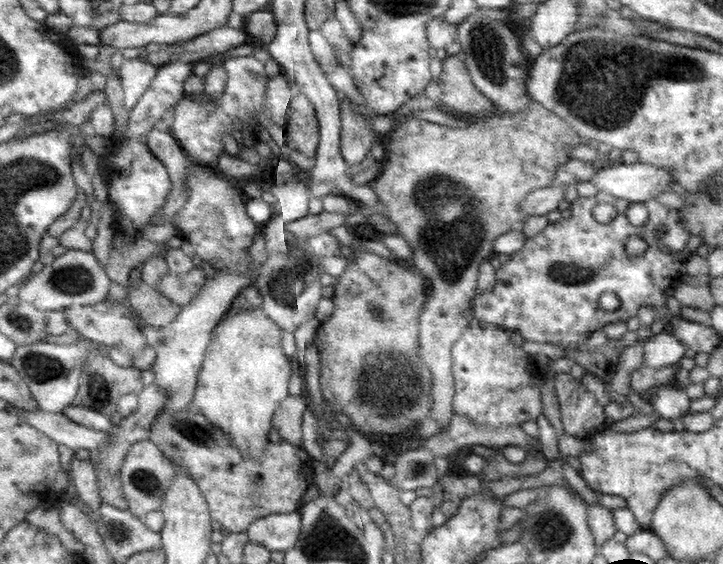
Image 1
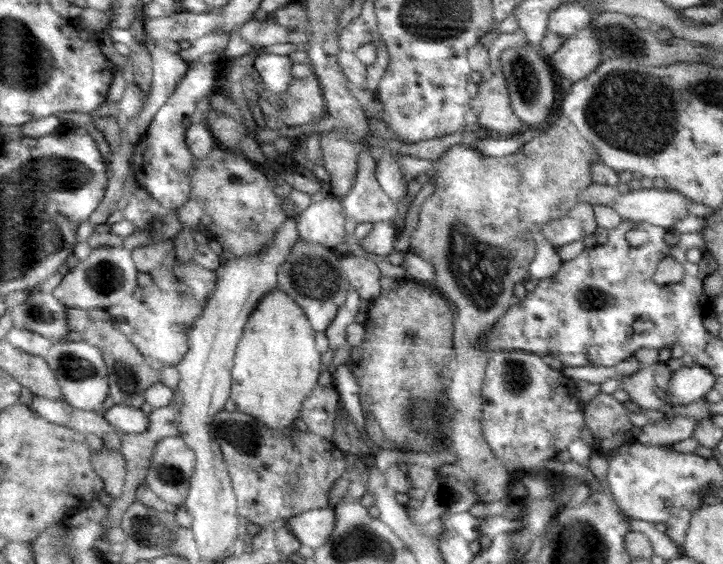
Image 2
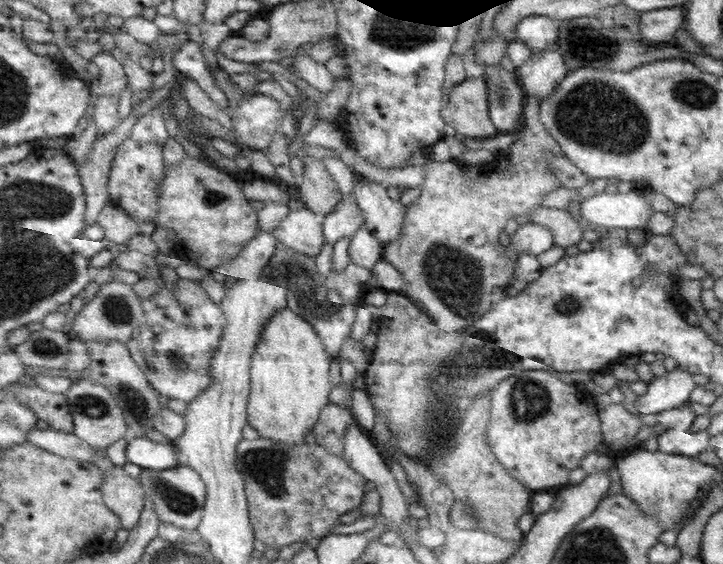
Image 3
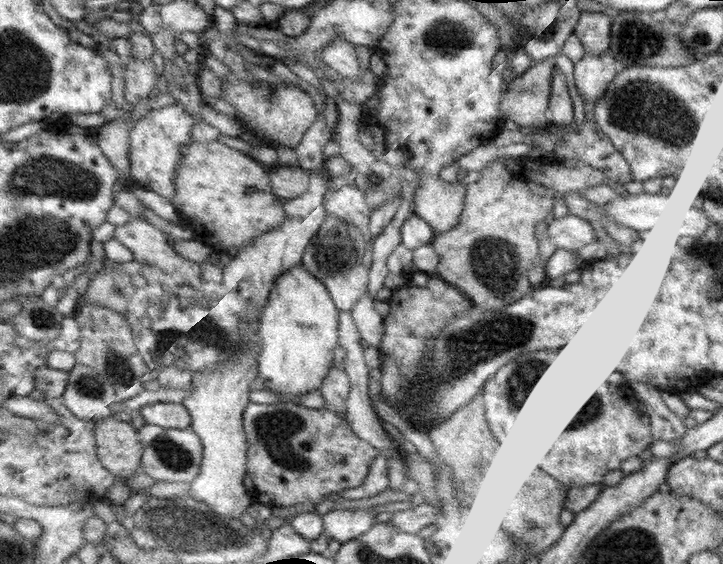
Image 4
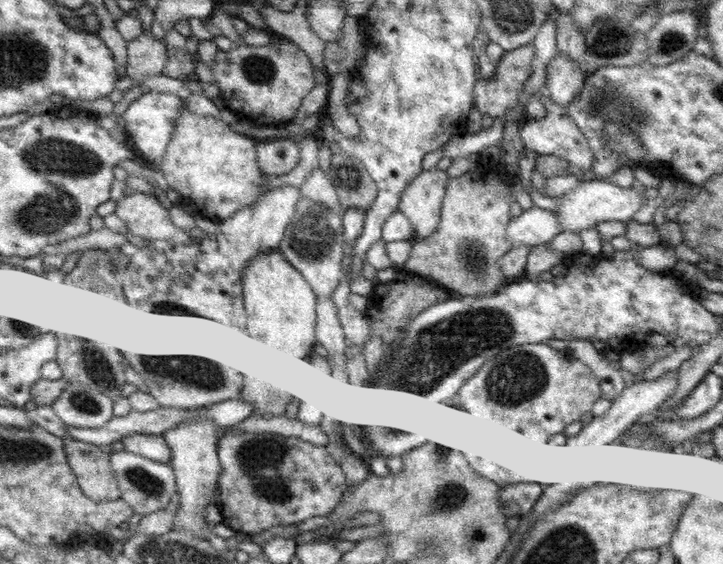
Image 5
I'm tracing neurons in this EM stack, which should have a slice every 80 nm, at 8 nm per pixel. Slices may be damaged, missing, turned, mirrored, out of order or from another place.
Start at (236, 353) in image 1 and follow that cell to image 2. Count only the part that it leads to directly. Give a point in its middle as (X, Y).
(276, 366)

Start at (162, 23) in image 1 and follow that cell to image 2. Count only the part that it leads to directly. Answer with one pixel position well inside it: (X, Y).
(187, 26)

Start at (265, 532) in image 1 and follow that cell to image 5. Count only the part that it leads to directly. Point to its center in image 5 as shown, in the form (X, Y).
(318, 556)

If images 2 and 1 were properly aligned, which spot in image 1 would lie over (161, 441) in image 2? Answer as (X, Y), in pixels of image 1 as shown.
(131, 444)

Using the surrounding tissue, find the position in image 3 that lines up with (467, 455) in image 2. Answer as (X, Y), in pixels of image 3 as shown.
(484, 473)

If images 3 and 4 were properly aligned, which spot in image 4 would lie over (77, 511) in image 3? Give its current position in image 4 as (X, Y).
(71, 460)

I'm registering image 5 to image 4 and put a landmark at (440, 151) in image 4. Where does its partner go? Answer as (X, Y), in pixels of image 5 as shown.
(413, 142)

